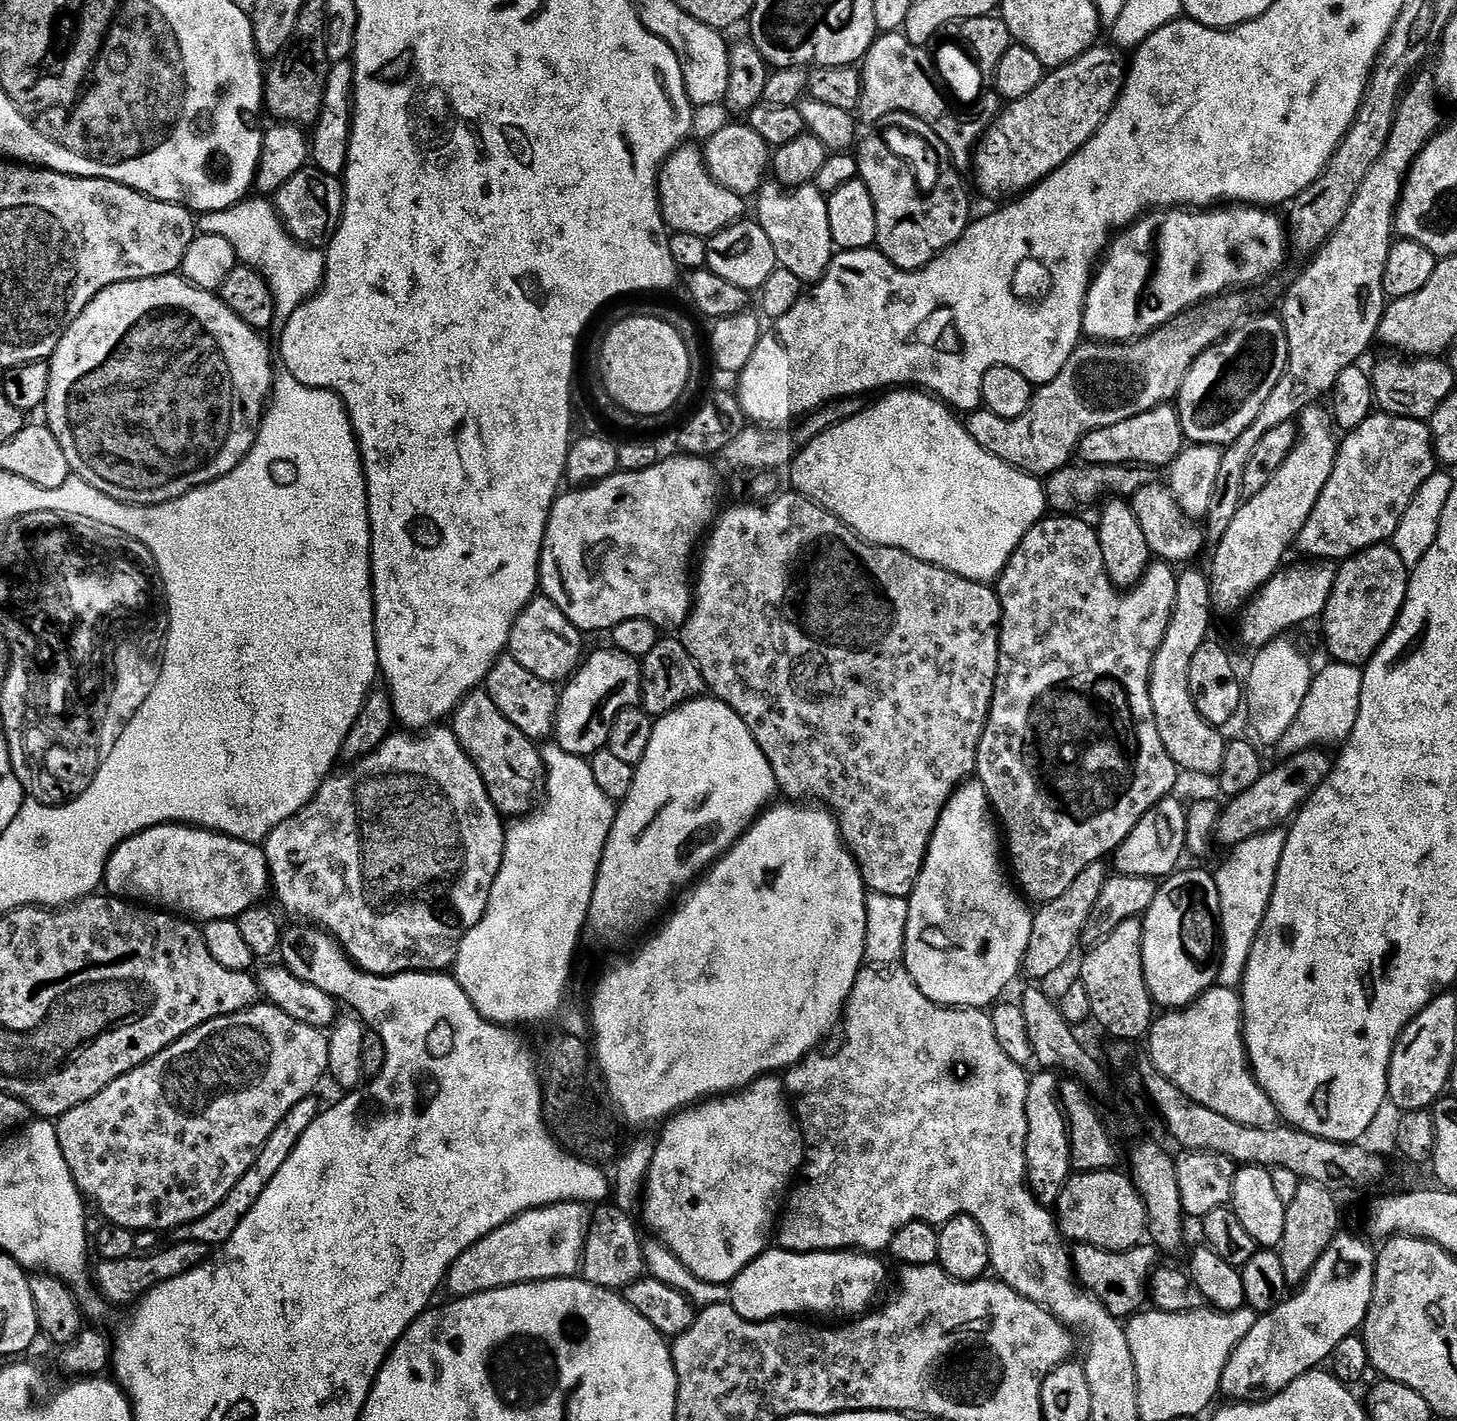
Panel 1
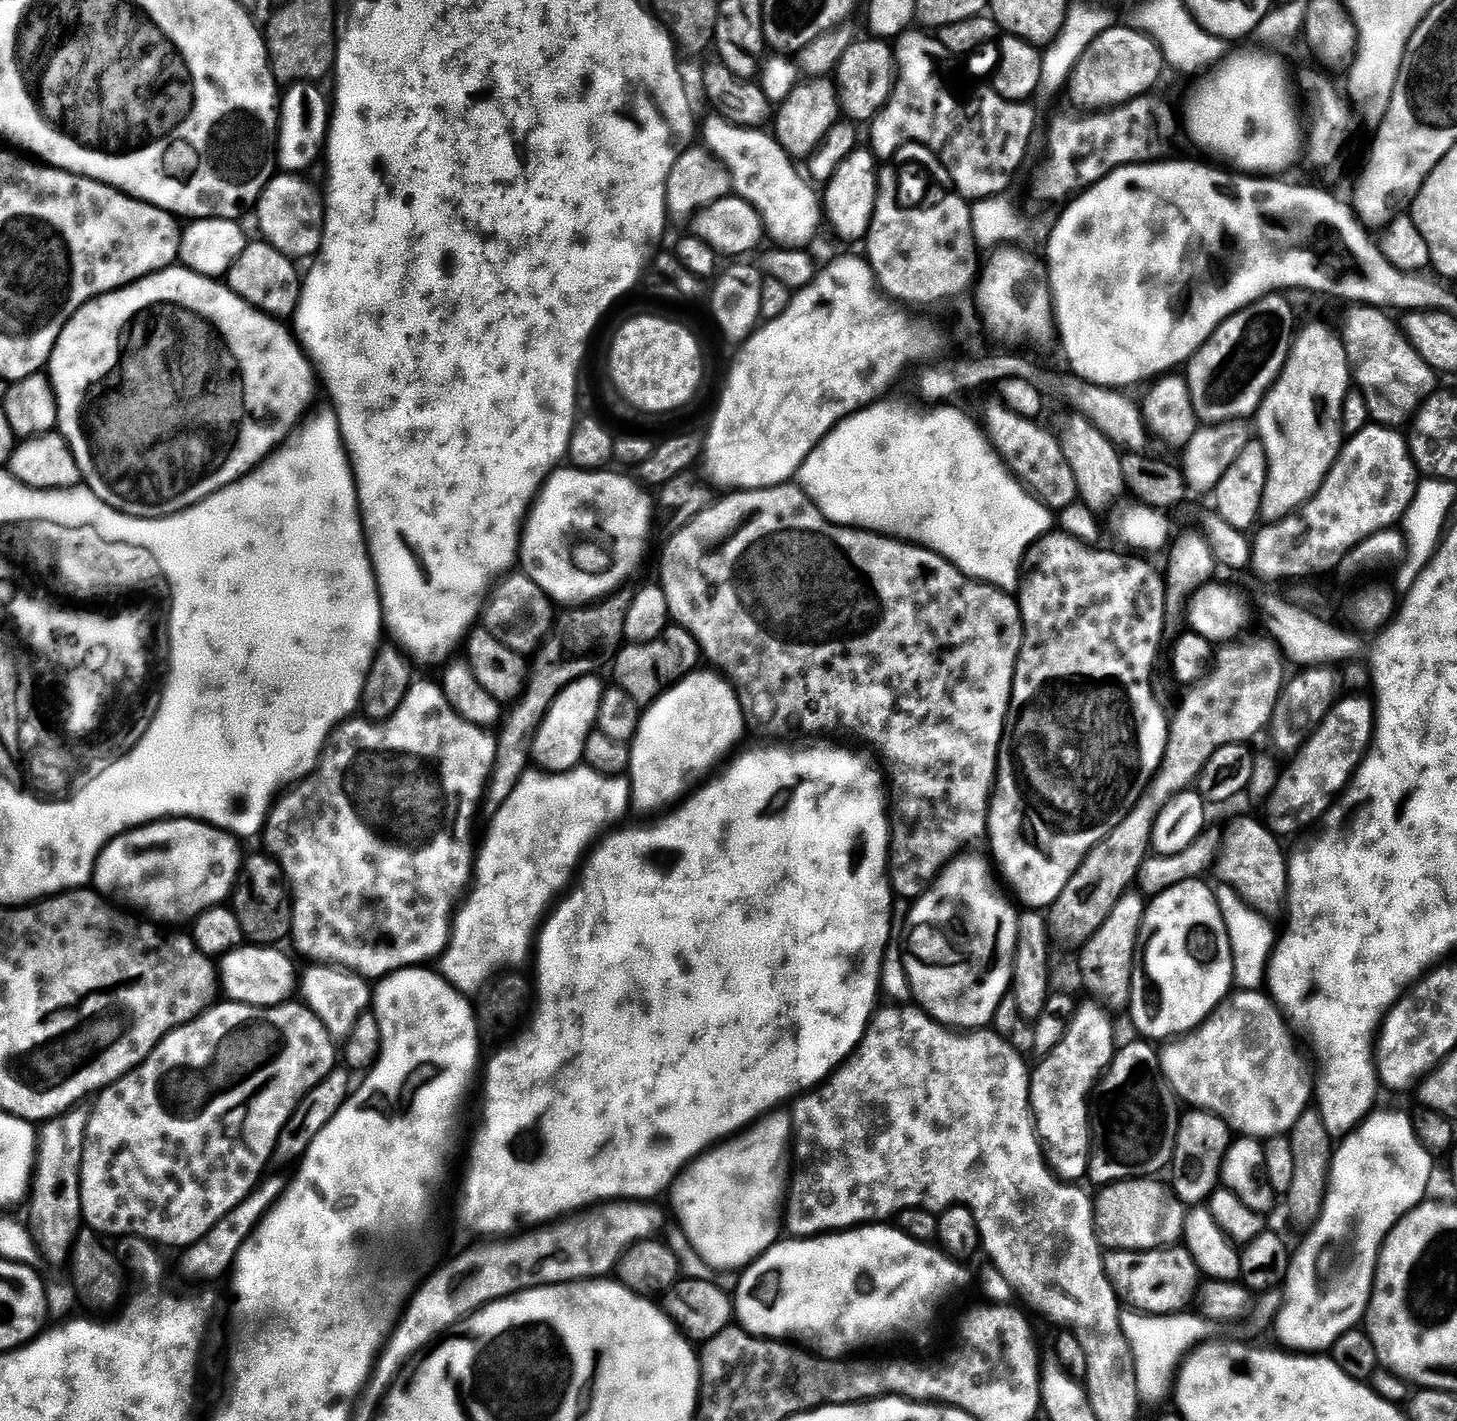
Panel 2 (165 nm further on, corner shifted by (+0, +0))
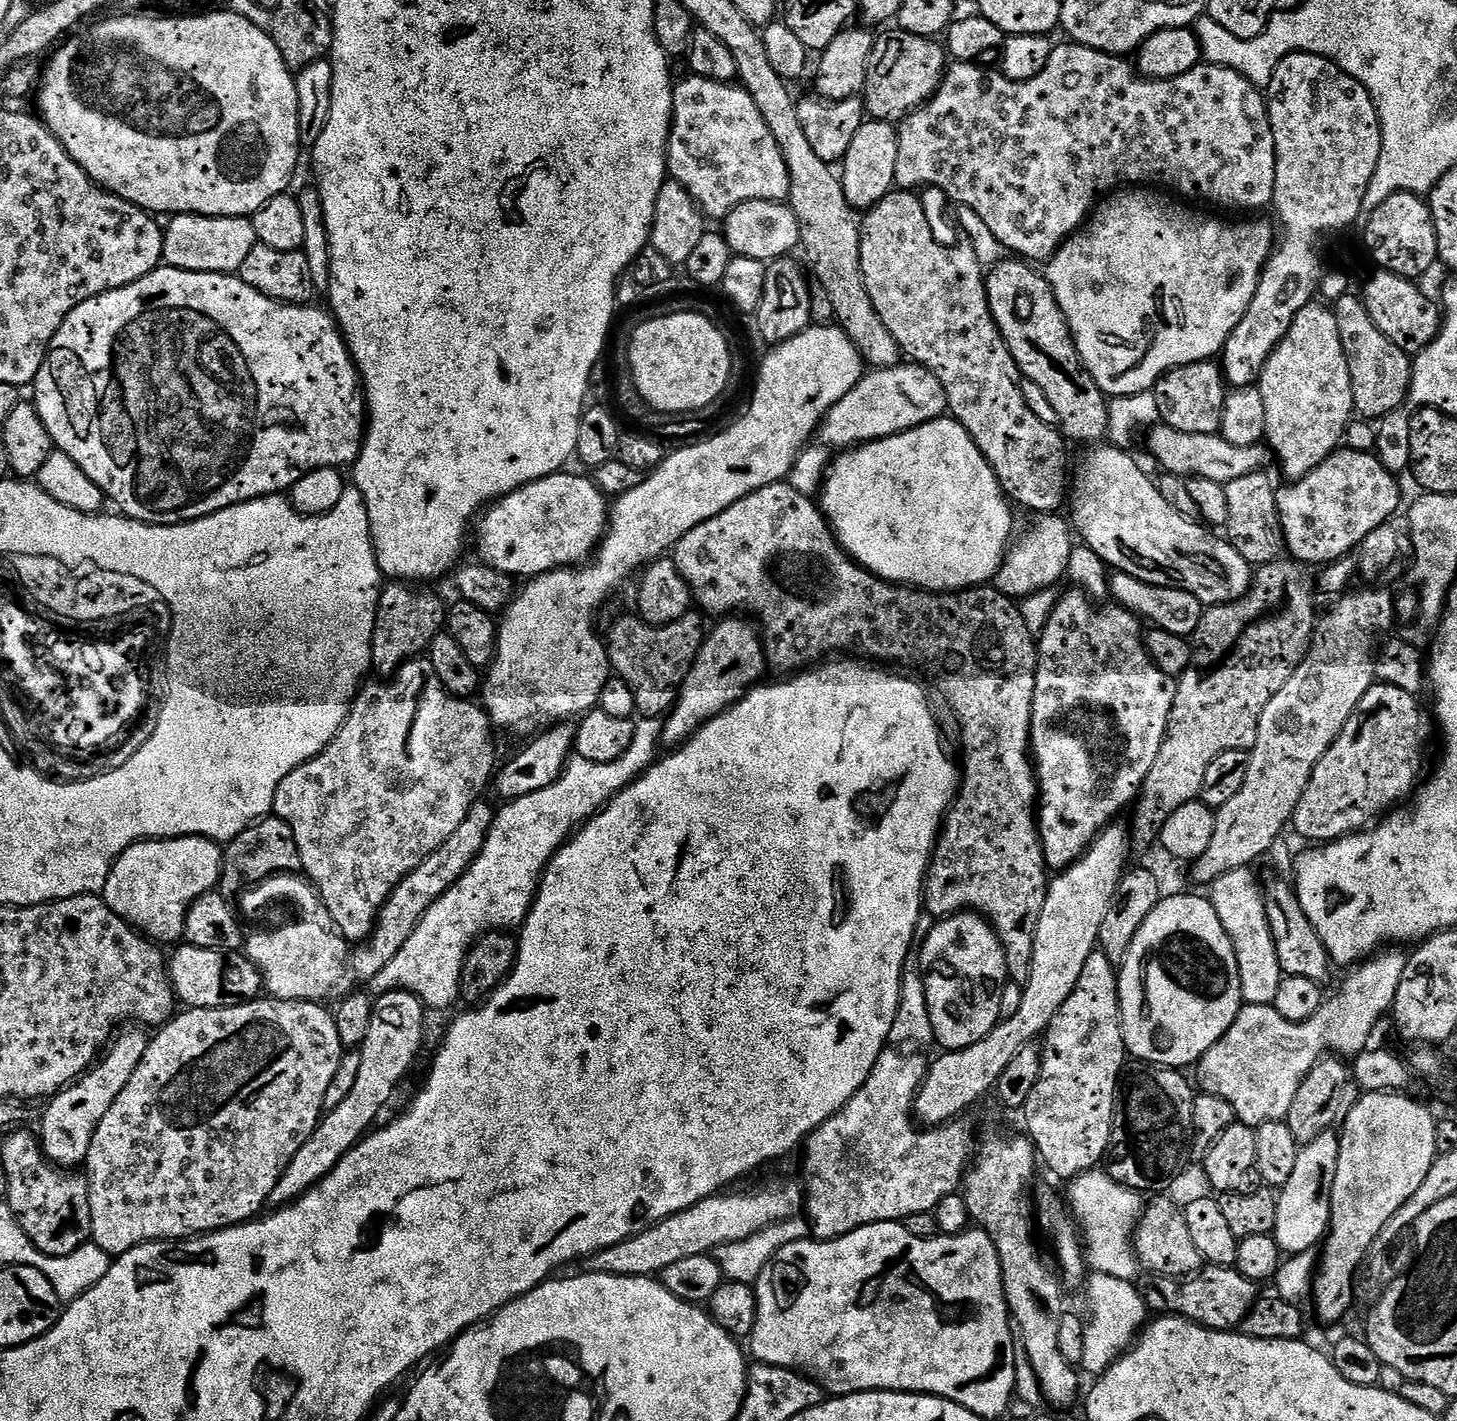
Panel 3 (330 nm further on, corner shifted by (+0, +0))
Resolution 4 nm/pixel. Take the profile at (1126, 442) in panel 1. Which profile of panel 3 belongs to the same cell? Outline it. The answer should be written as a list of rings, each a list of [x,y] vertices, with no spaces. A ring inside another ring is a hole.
[[[1216,362],[1187,364],[1174,368],[1160,377],[1154,389],[1160,420],[1169,424],[1174,430],[1182,430],[1186,434],[1217,435],[1224,413],[1226,381],[1221,365]]]

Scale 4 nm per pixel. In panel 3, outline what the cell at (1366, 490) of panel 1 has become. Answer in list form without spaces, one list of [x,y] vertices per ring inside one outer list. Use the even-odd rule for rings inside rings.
[[[1350,447],[1337,450],[1326,458],[1309,476],[1281,487],[1276,494],[1278,514],[1284,531],[1284,546],[1287,555],[1301,565],[1325,566],[1344,556],[1351,556],[1359,549],[1368,534],[1377,530],[1401,511],[1400,484],[1397,477],[1383,465],[1372,452],[1355,452]]]

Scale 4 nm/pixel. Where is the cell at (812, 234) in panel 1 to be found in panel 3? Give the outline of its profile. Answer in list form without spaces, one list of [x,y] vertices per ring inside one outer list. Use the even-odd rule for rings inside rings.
[[[691,74],[685,77],[672,90],[668,176],[689,192],[691,203],[708,218],[716,215],[719,217],[720,207],[731,210],[737,204],[745,204],[747,200],[787,201],[790,174],[786,170],[782,150],[778,150],[778,142],[774,142],[774,134],[770,134],[770,126],[766,126],[762,114],[758,114],[758,106],[754,106],[754,98],[750,98],[743,86],[735,83],[723,84]]]

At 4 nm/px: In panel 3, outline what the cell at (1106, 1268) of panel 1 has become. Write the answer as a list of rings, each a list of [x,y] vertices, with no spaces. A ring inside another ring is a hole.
[[[1208,1266],[1183,1278],[1155,1274],[1147,1278],[1149,1280],[1142,1284],[1143,1300],[1153,1313],[1156,1311],[1156,1314],[1181,1316],[1184,1320],[1192,1320],[1214,1332],[1239,1329],[1258,1295],[1257,1285],[1244,1277],[1235,1267]]]

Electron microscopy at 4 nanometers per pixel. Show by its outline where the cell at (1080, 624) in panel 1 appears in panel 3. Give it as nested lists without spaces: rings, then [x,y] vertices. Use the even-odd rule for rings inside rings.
[[[1069,587],[1069,592],[1059,597],[1045,628],[1038,635],[1036,650],[1036,677],[1034,678],[1034,700],[1032,702],[1032,725],[1030,726],[1030,756],[1036,769],[1038,785],[1038,831],[1040,842],[1044,847],[1044,863],[1049,869],[1063,870],[1069,868],[1074,861],[1080,859],[1088,851],[1089,844],[1100,835],[1101,831],[1113,823],[1112,820],[1124,807],[1131,805],[1139,797],[1146,774],[1150,774],[1150,766],[1154,766],[1154,758],[1158,758],[1158,750],[1162,750],[1162,742],[1168,735],[1168,719],[1174,706],[1177,681],[1167,676],[1161,668],[1152,663],[1148,654],[1145,637],[1140,636],[1141,617],[1115,602],[1097,606],[1094,601],[1079,587]]]

